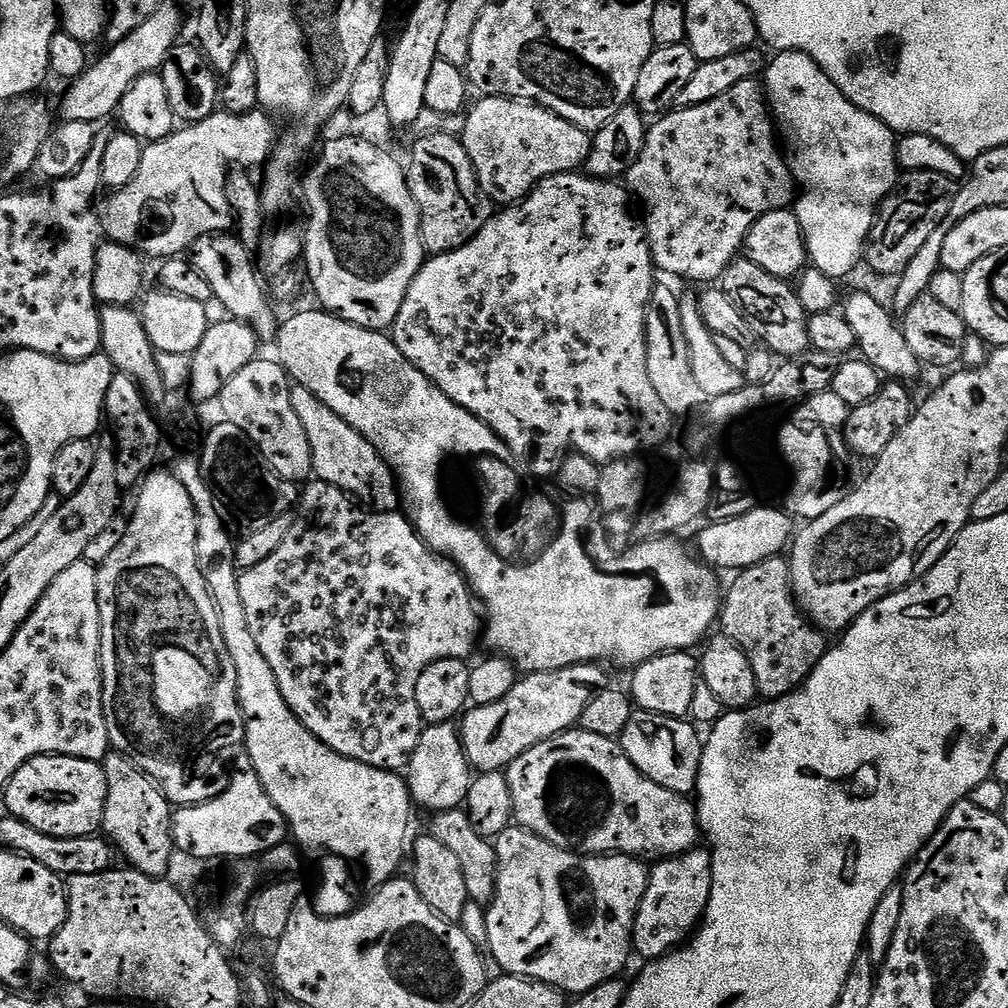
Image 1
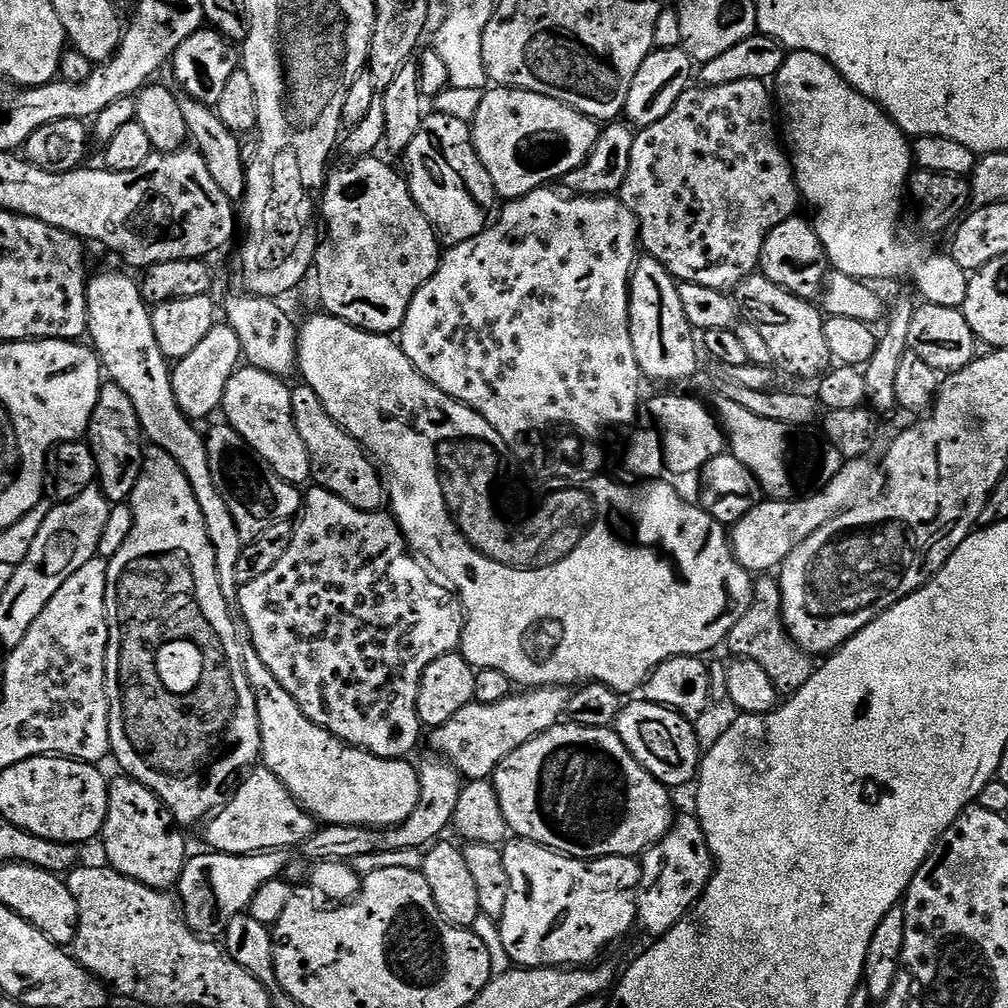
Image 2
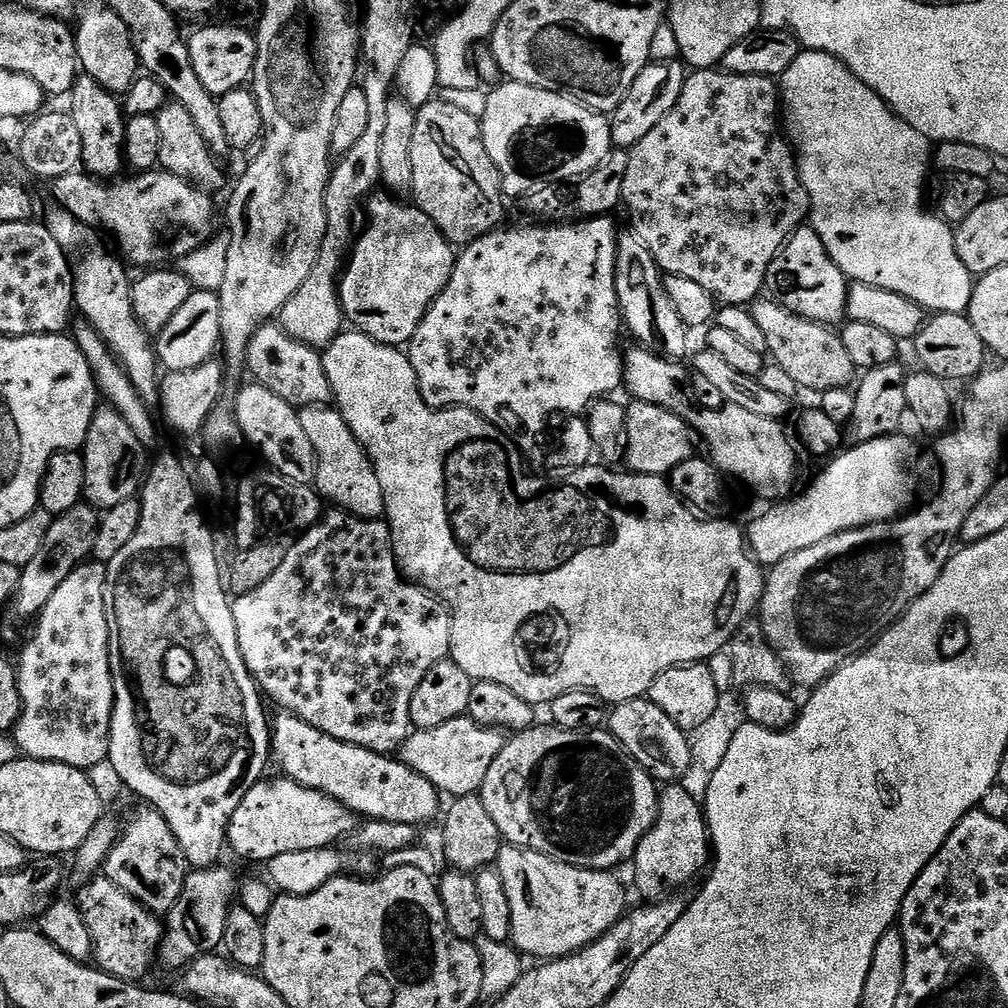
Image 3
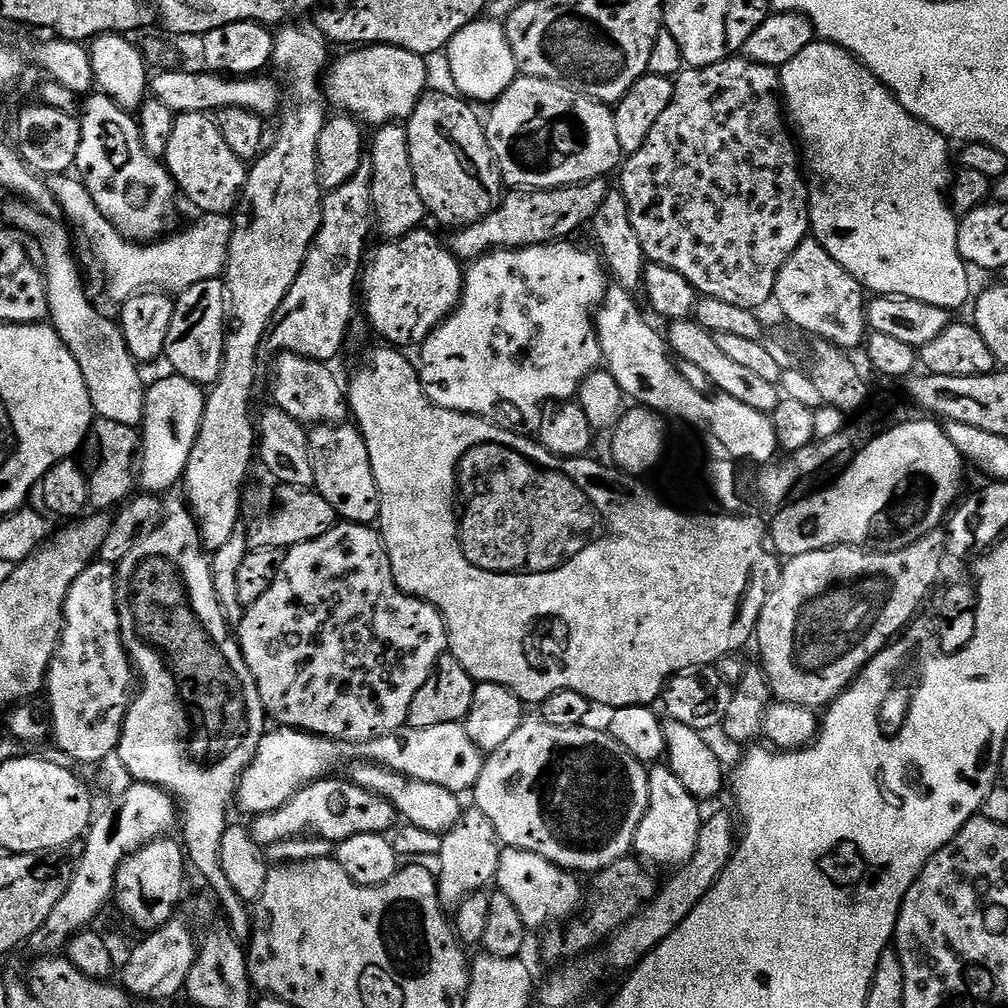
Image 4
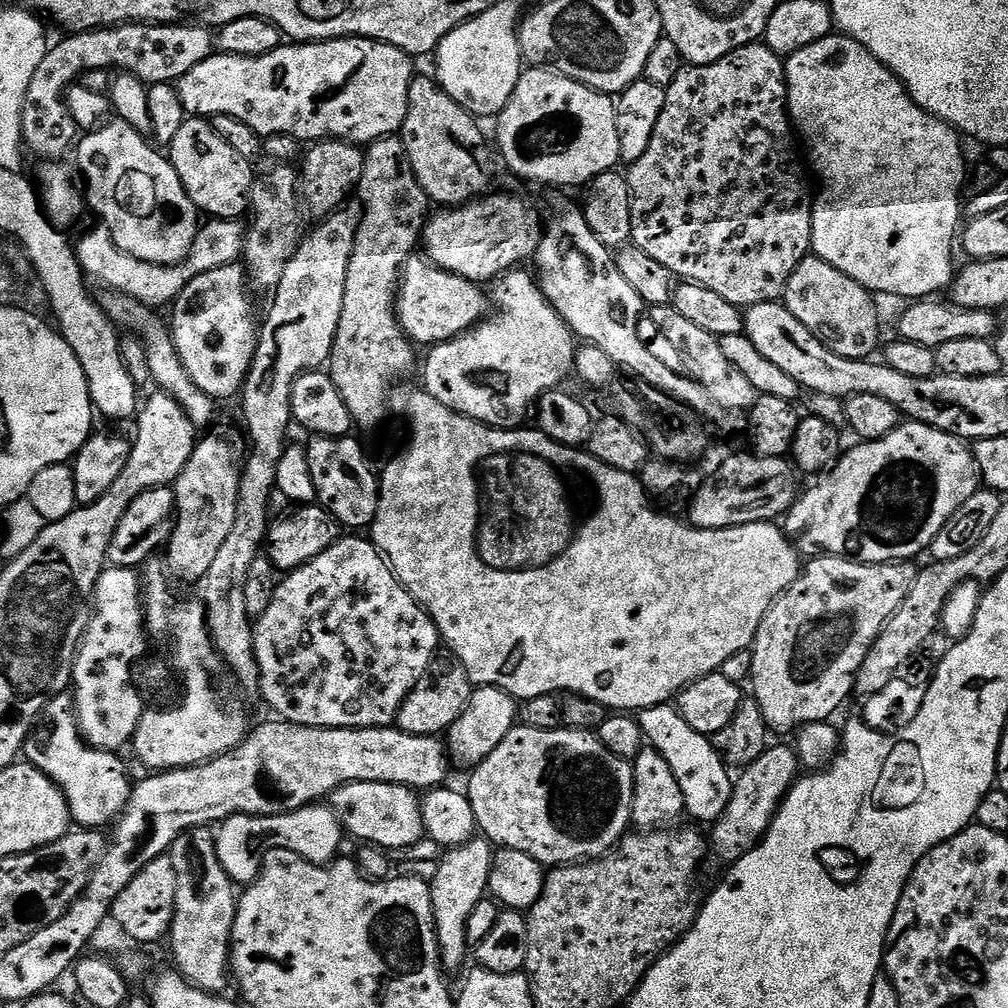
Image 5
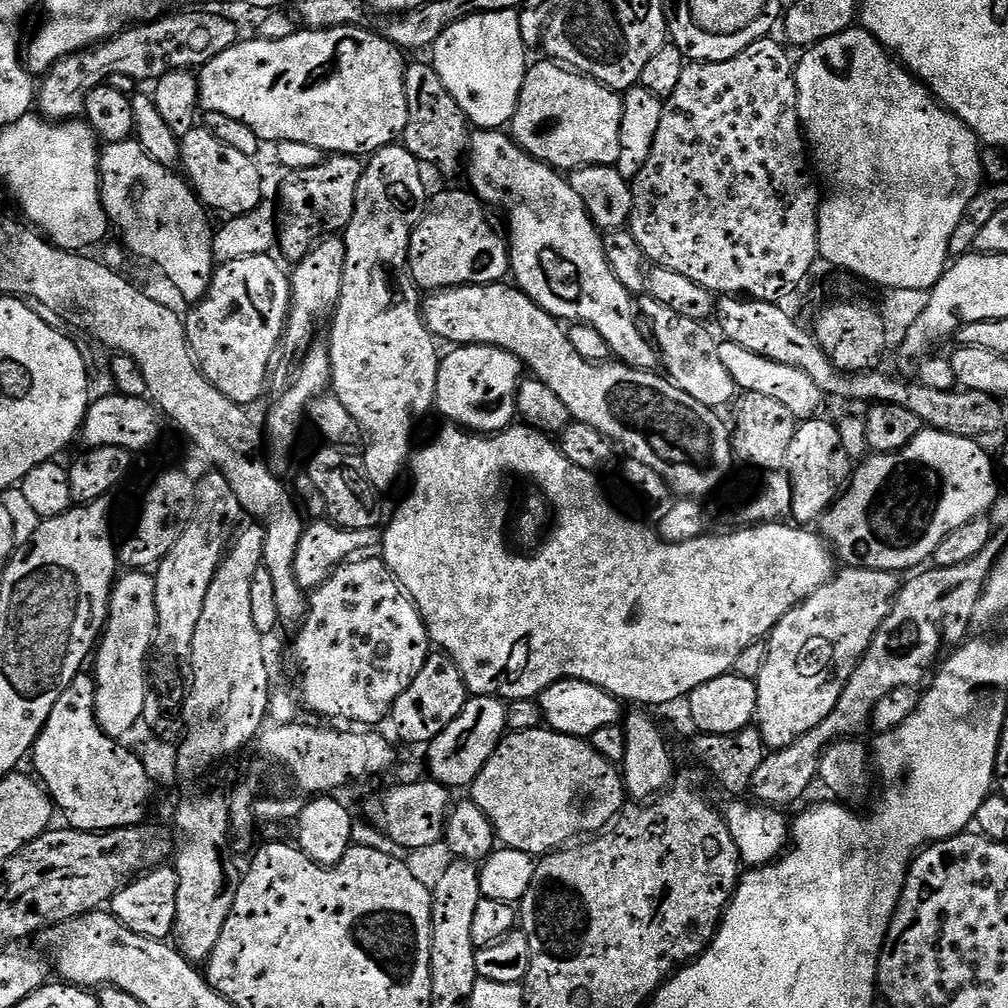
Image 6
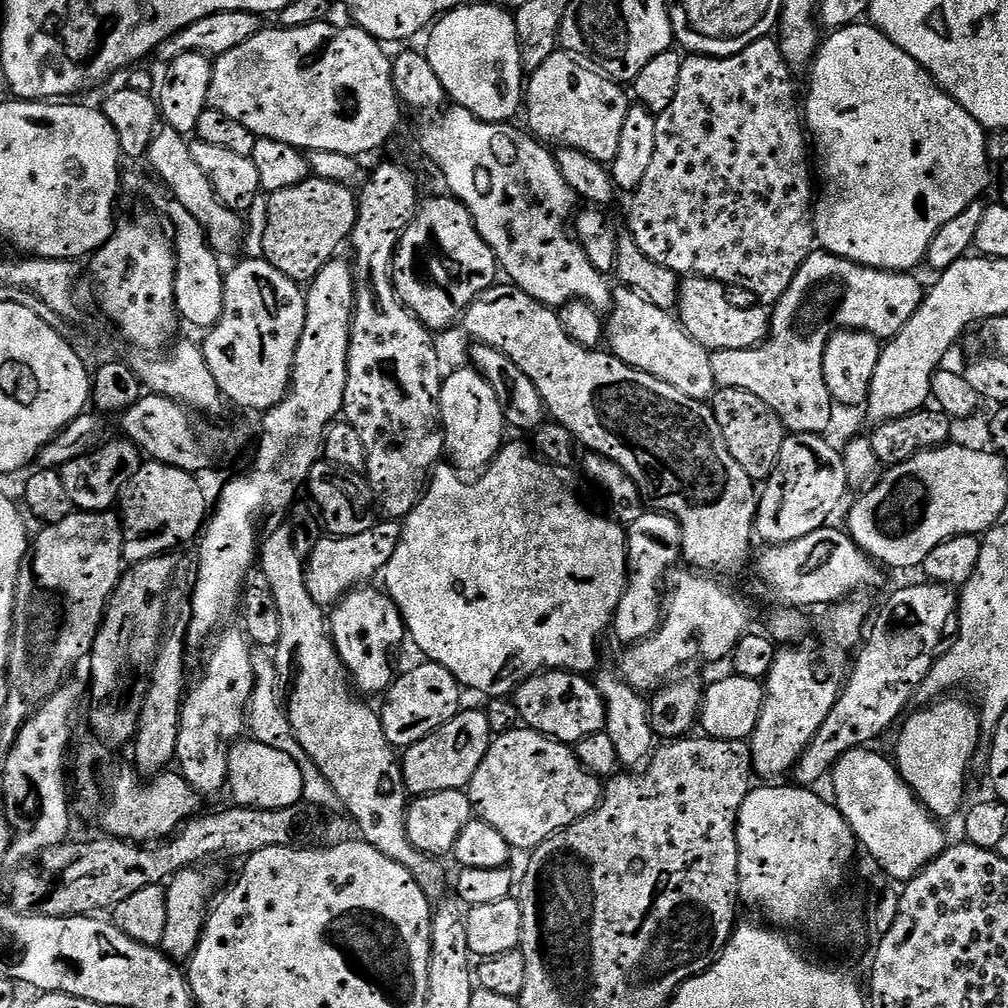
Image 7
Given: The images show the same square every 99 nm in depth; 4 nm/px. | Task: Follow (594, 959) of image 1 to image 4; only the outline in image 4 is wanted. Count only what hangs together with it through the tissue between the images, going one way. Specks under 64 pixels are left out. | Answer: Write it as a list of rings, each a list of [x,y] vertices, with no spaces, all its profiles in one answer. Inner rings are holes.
[[[505,847],[500,853],[498,874],[494,884],[499,891],[506,894],[506,898],[510,898],[510,902],[514,902],[514,907],[518,910],[525,926],[529,930],[536,930],[544,927],[547,929],[557,922],[567,921],[579,904],[581,907],[586,892],[580,889],[580,884],[576,880],[579,879],[573,873],[559,868],[554,862],[538,854]]]

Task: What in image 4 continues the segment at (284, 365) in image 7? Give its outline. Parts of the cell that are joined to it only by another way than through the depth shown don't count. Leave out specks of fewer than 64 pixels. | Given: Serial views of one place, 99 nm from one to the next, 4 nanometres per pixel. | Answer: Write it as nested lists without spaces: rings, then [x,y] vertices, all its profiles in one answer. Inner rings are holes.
[[[217,278],[190,286],[179,293],[174,318],[170,322],[170,334],[166,334],[163,359],[173,373],[185,376],[201,386],[215,384],[224,361],[224,338],[226,335],[226,284]]]

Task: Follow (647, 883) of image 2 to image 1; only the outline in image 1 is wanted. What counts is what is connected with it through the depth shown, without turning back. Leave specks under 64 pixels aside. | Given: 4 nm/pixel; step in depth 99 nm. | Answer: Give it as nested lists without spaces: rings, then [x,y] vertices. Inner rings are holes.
[[[697,846],[690,852],[683,852],[681,856],[653,863],[648,874],[646,894],[634,918],[632,947],[635,955],[640,955],[644,962],[660,960],[681,947],[703,920],[711,889],[712,854],[707,847]]]

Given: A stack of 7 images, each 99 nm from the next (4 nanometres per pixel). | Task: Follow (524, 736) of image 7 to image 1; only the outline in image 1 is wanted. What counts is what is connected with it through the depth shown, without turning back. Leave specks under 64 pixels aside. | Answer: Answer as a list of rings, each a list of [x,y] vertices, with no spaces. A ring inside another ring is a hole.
[[[569,730],[549,740],[543,740],[541,744],[526,750],[526,754],[522,754],[512,764],[509,764],[506,775],[508,784],[512,788],[512,815],[515,823],[521,828],[529,828],[534,834],[546,838],[546,842],[550,842],[554,846],[565,848],[567,852],[574,852],[581,856],[619,854],[637,858],[649,858],[648,856],[656,856],[652,858],[671,858],[681,856],[683,852],[690,852],[701,843],[702,829],[697,805],[693,801],[691,804],[688,801],[691,799],[685,793],[666,790],[666,786],[658,786],[658,782],[643,776],[634,766],[634,762],[630,762],[630,758],[626,758],[626,754],[620,748],[619,743],[610,738],[602,738],[602,734],[590,734],[583,730]]]

